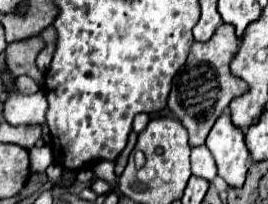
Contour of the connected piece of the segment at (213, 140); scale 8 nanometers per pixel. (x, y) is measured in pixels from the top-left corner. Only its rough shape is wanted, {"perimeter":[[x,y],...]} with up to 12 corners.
{"perimeter":[[222,114],[206,140],[218,176],[244,186],[244,132]]}

